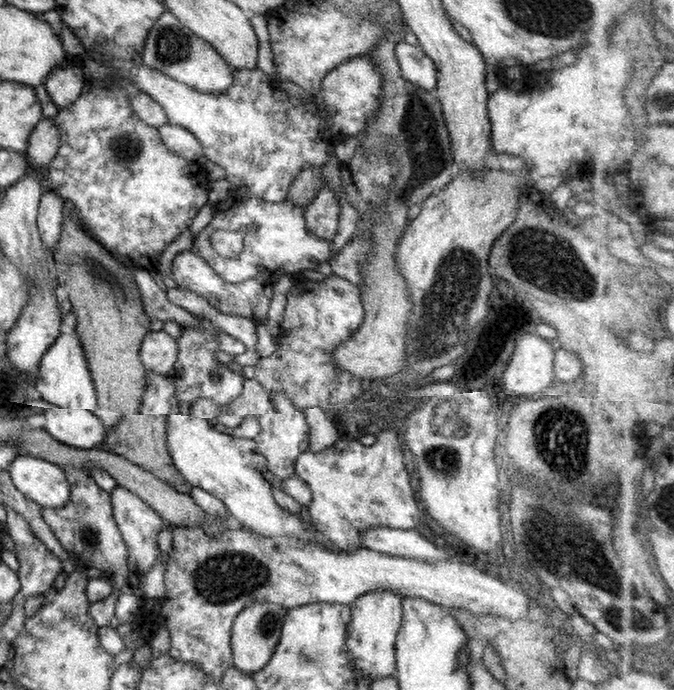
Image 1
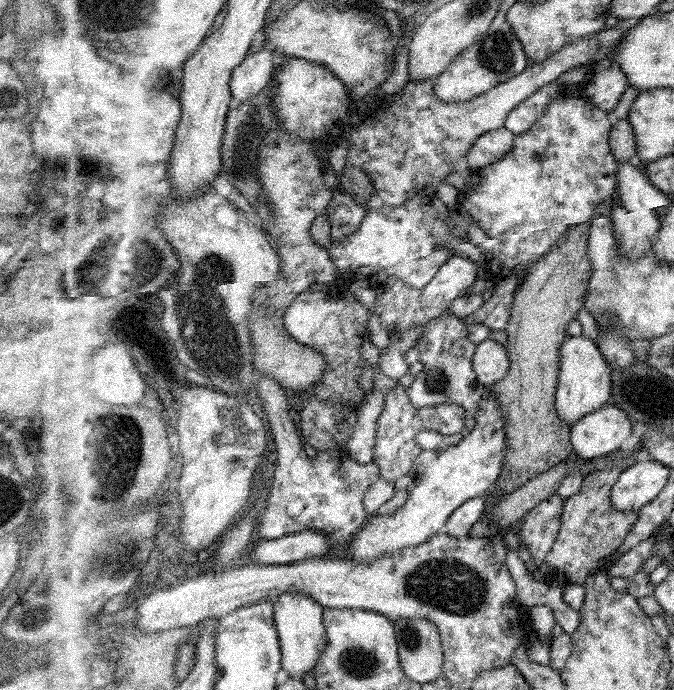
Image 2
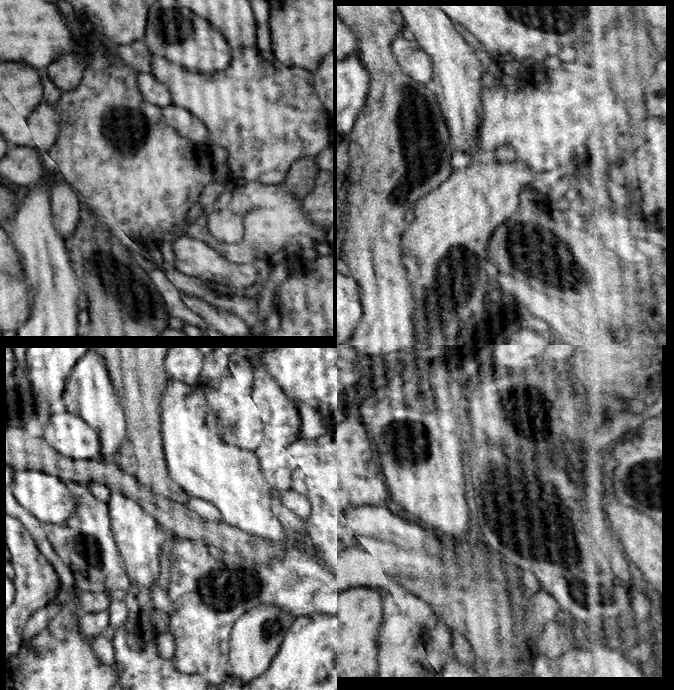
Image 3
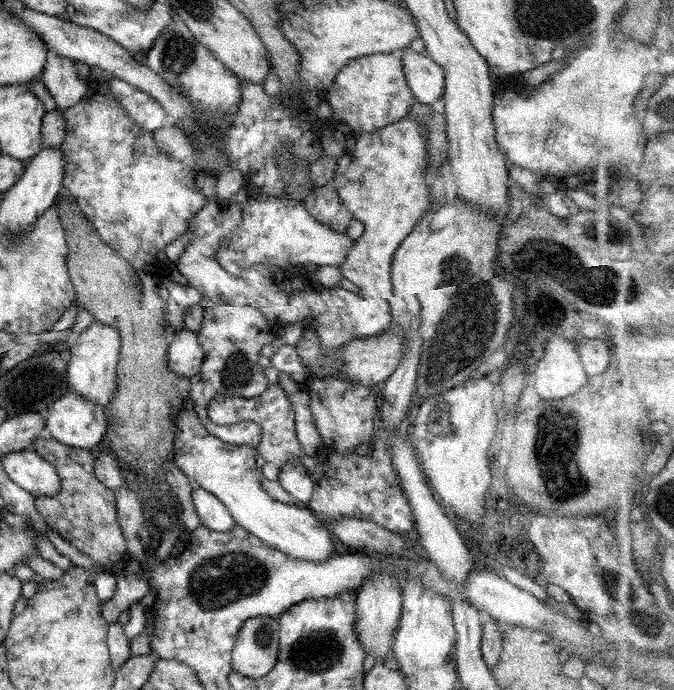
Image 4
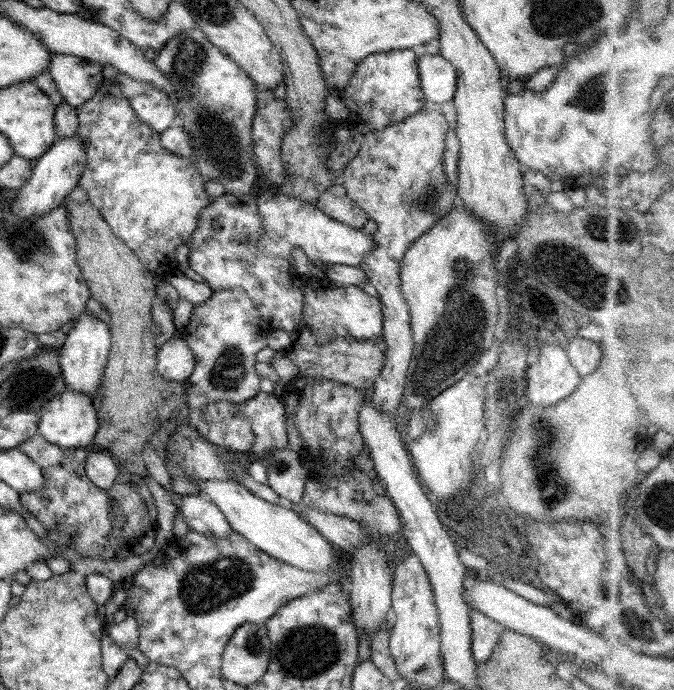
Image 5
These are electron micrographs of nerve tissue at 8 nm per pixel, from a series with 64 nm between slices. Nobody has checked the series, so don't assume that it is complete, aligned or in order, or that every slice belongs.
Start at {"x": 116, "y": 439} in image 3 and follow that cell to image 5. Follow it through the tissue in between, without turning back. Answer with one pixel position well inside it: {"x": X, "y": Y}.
{"x": 84, "y": 356}

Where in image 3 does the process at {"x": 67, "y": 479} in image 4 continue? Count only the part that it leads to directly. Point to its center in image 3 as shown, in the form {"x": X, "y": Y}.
{"x": 85, "y": 543}

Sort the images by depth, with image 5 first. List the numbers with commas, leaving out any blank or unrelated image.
5, 4, 2, 1, 3

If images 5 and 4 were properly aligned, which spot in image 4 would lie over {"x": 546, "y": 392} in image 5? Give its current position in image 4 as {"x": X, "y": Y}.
{"x": 557, "y": 390}

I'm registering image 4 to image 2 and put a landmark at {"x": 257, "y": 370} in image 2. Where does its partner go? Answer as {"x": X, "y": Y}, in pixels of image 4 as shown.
{"x": 417, "y": 361}

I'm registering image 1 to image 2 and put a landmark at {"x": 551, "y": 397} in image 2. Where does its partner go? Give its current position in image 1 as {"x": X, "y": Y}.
{"x": 99, "y": 390}

